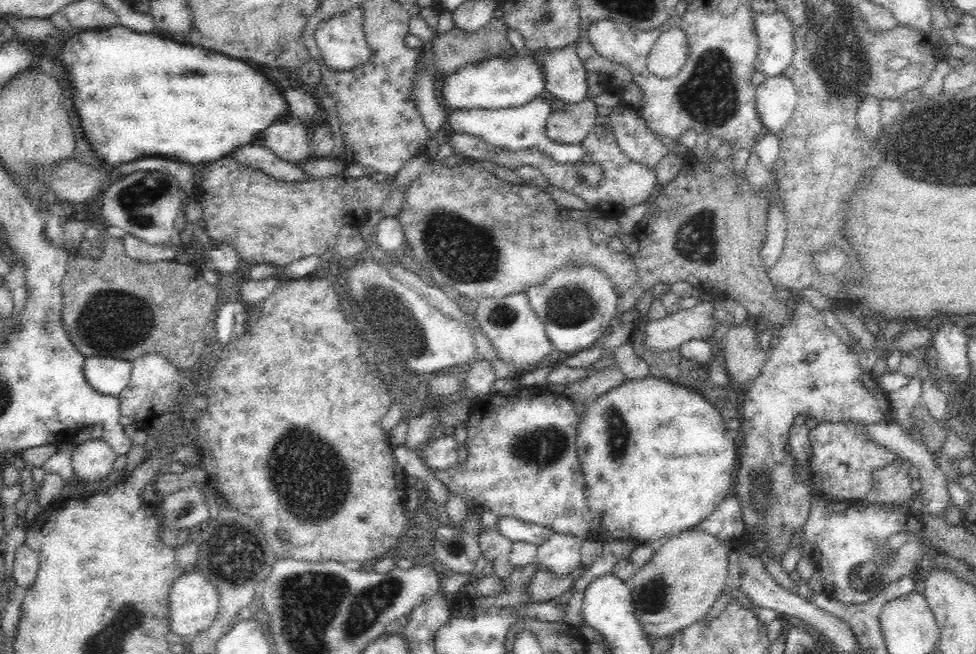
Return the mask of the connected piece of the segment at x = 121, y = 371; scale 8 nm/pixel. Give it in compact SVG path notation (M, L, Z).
M86 357L84 375L98 392L118 396L128 386L132 366L132 362L124 361L124 358Z

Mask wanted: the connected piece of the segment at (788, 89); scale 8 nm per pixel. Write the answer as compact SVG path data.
M782 74L766 76L764 82L755 88L755 97L763 125L777 136L794 112L798 98L795 84Z

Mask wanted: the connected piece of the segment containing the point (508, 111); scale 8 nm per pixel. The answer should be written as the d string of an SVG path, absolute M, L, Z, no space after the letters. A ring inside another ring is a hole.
M538 96L526 104L514 107L508 106L508 108L447 109L446 125L454 133L476 136L496 147L519 152L529 148L538 149L556 162L578 164L584 156L584 148L581 143L578 145L559 145L547 136L544 128L550 112L552 112L550 101Z

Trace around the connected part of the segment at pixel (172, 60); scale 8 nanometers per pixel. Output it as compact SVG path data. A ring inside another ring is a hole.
M114 24L110 27L101 29L90 29L81 33L70 35L63 40L62 48L57 54L59 60L63 63L64 70L68 74L70 82L70 103L75 107L79 116L83 134L87 139L89 150L101 160L106 168L112 169L114 164L120 164L121 161L136 160L140 156L161 155L172 160L190 163L208 163L220 160L228 156L231 152L252 145L256 140L262 137L262 132L266 131L272 123L291 119L290 105L286 104L283 91L272 82L272 77L265 75L264 68L255 65L248 60L236 60L227 54L204 50L200 46L194 46L188 43L181 44L169 39L162 39L155 33L134 32L120 24Z

